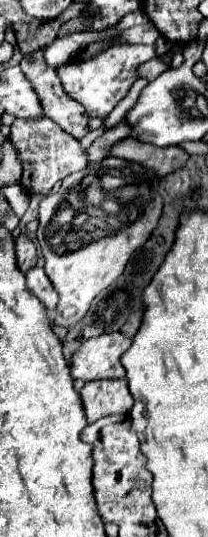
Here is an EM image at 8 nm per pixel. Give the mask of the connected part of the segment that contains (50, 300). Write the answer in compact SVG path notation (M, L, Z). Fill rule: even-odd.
M32 267L32 269L26 273L26 285L28 285L28 289L44 303L44 307L46 307L48 311L52 311L52 309L56 307L58 295L56 295L50 279L46 277L44 269Z

